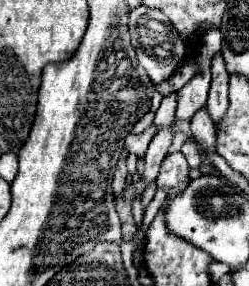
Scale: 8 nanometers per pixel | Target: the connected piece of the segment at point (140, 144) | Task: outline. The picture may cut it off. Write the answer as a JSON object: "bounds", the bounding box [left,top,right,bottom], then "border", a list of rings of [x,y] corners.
{"bounds":[125,127,155,155],"border":[[[149,127],[147,131],[143,131],[143,133],[139,133],[139,135],[129,135],[129,137],[125,139],[125,147],[129,149],[129,153],[143,155],[143,153],[147,151],[153,135],[155,135],[155,127]]]}

